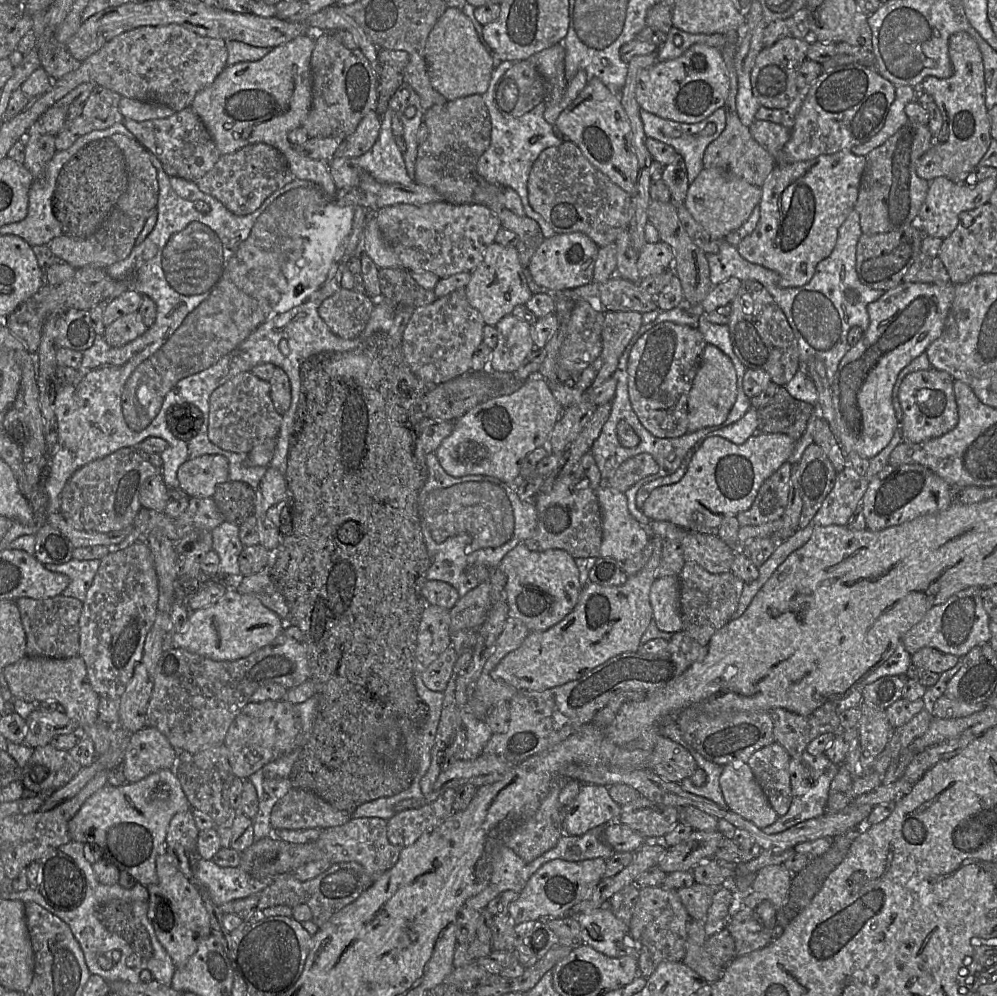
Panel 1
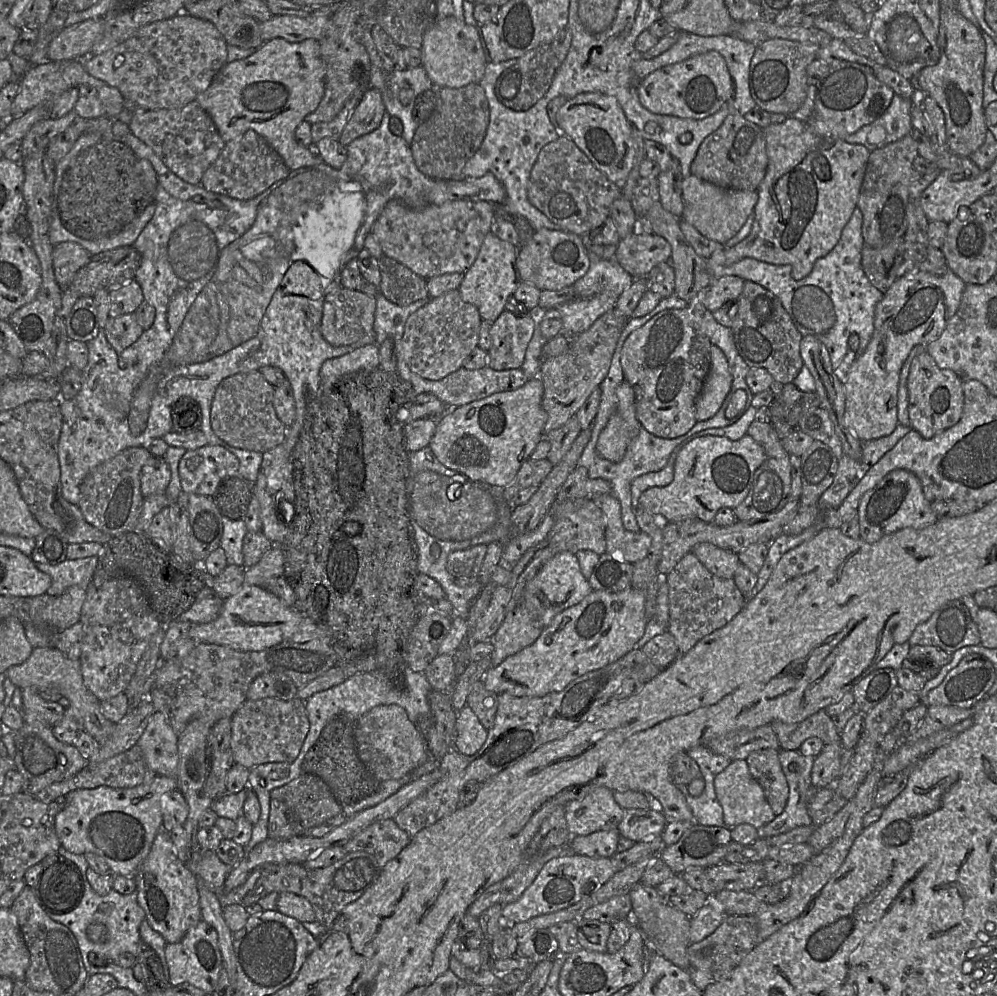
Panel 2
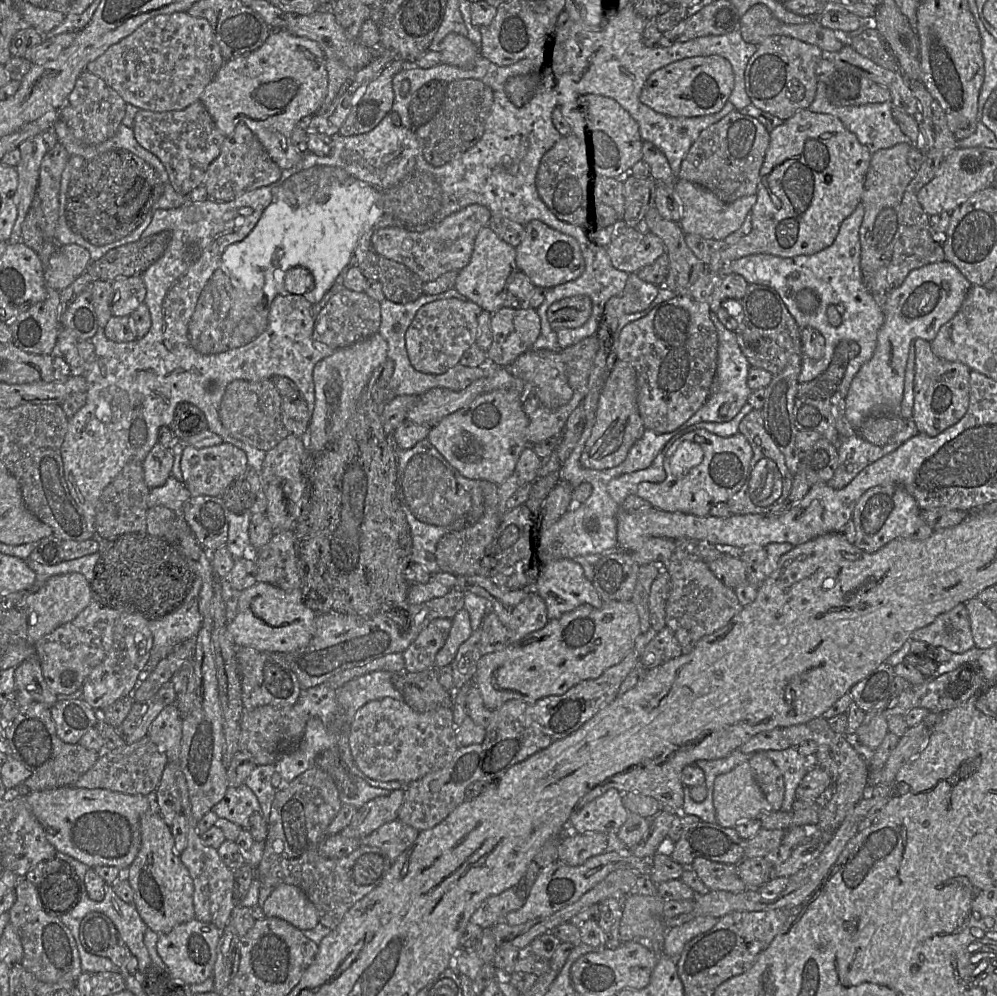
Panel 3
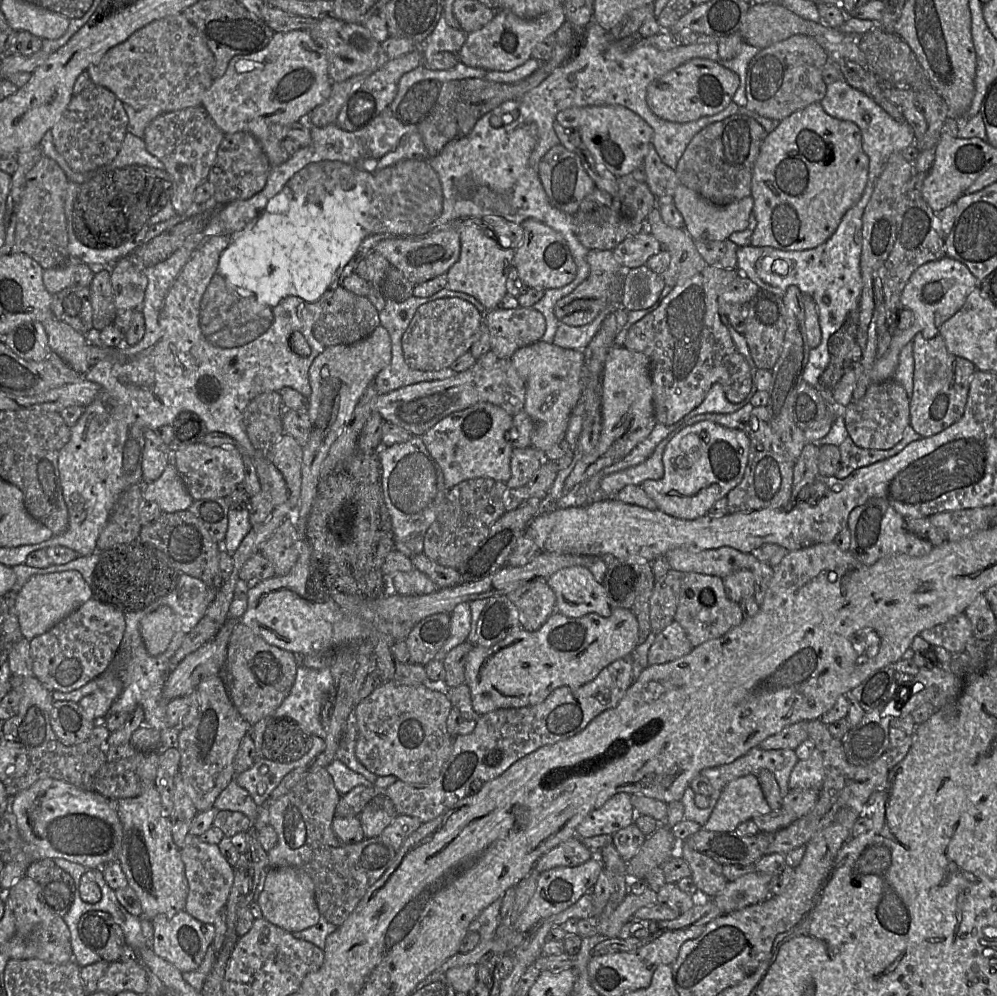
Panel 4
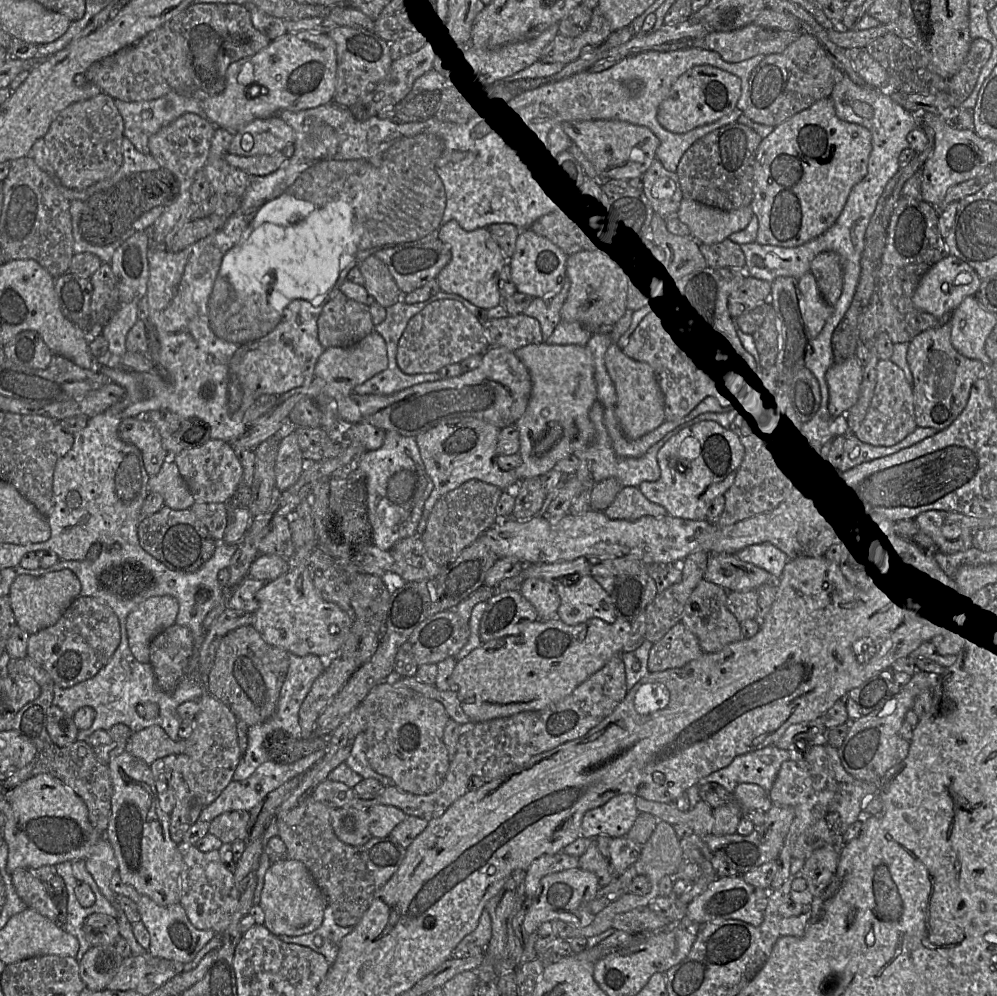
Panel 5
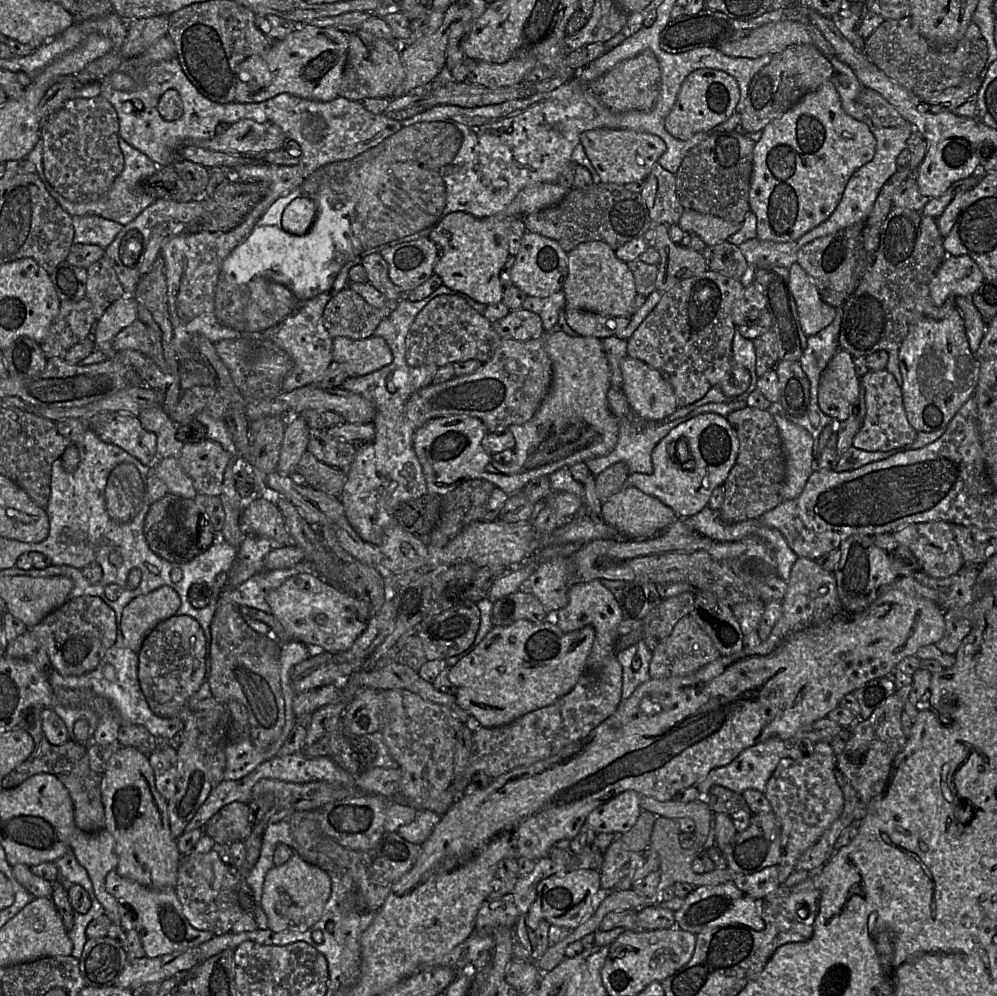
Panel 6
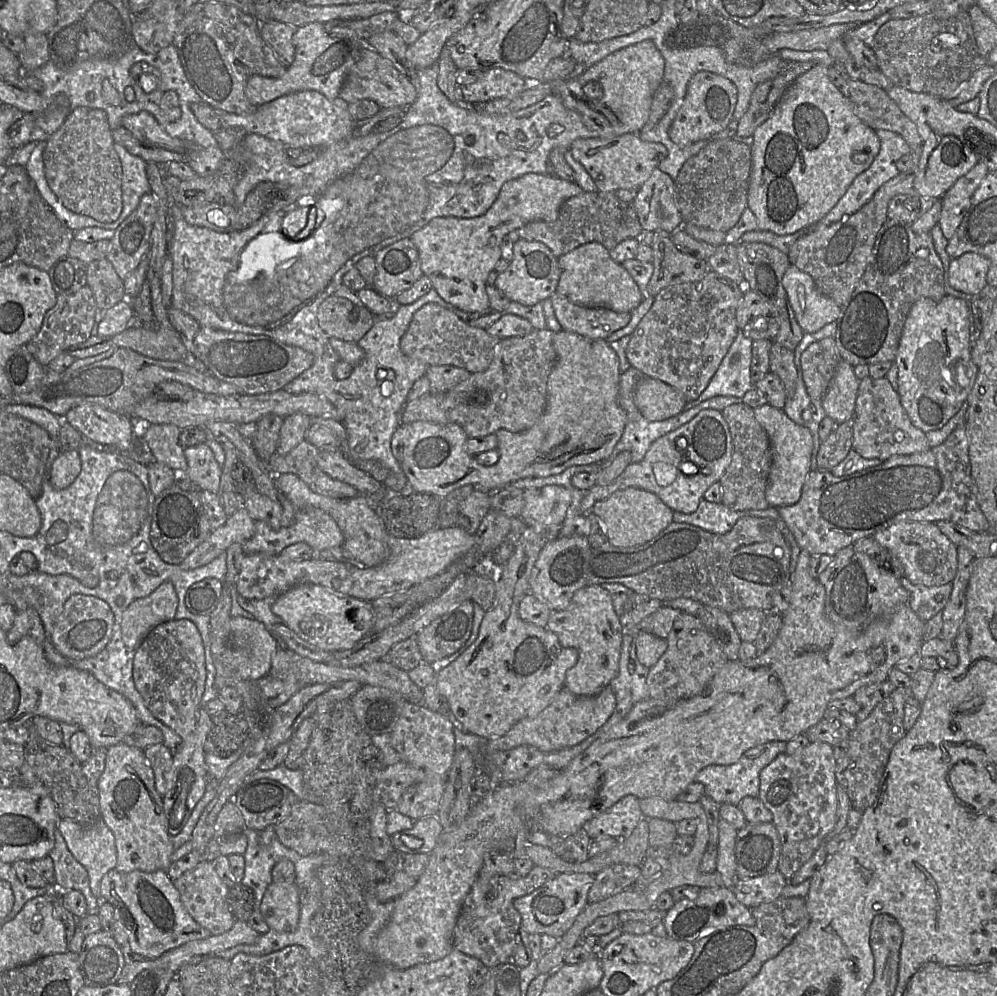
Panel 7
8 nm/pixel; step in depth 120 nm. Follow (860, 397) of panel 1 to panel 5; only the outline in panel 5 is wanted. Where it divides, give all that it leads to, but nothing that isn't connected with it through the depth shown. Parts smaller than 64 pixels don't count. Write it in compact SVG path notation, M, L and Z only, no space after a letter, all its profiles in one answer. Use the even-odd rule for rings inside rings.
M947 255L935 263L921 278L912 297L913 304L921 311L941 318L953 311L968 296L975 296L981 284L981 279L966 262Z

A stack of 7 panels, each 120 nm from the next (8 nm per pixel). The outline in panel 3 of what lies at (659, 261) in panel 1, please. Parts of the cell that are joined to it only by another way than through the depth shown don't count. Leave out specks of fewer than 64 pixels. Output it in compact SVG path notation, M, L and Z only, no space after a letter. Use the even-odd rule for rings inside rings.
M621 223L621 229L608 245L608 254L616 269L637 273L665 252L663 242L651 232L641 232Z

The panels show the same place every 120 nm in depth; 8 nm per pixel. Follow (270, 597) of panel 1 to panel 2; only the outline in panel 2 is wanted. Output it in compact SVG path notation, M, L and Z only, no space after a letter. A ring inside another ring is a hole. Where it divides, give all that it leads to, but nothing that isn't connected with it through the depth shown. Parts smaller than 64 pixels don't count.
M273 544L257 564L245 569L244 584L259 586L273 593L288 607L294 605L295 594L284 576L284 552L280 545Z

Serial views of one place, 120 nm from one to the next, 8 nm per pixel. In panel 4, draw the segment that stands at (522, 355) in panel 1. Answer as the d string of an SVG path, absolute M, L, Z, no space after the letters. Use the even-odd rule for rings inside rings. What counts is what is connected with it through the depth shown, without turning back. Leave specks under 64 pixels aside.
M497 307L485 314L485 322L491 351L504 359L511 359L519 348L540 341L546 329L544 316L532 307Z

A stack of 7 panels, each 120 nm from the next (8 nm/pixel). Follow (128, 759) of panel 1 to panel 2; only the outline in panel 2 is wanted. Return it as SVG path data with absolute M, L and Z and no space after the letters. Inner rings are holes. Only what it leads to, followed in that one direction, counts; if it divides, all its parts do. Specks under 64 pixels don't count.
M155 712L136 743L141 748L148 767L157 775L177 780L178 736L166 715Z

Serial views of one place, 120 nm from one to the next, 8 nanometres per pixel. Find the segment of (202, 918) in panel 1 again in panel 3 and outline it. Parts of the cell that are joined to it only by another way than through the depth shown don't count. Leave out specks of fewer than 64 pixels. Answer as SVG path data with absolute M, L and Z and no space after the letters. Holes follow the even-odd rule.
M147 811L140 818L141 846L131 866L126 872L126 879L134 891L136 909L147 927L158 934L169 933L176 926L195 919L192 878L175 851L175 842L169 827L158 811Z

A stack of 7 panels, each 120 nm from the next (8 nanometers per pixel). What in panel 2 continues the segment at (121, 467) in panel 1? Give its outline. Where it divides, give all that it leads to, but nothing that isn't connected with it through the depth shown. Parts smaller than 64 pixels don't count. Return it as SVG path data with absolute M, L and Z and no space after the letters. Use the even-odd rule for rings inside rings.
M129 447L91 469L80 485L78 507L85 520L111 536L133 532L145 500L141 493L141 471L151 457L154 456L146 447Z

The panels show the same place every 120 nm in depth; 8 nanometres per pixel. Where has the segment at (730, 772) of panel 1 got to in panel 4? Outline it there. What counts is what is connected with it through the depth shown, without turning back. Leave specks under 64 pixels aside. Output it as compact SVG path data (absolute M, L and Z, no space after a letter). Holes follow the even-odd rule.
M748 774L725 786L709 820L702 828L708 831L732 832L741 823L771 811L757 776Z

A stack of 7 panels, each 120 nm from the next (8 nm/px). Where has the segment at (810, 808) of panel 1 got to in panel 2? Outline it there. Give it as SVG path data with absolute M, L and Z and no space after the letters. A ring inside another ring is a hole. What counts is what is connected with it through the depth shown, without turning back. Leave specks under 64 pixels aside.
M780 750L779 761L789 785L789 798L784 811L761 828L761 835L765 838L813 824L808 806L819 790L811 782L815 758L804 756L799 750Z

